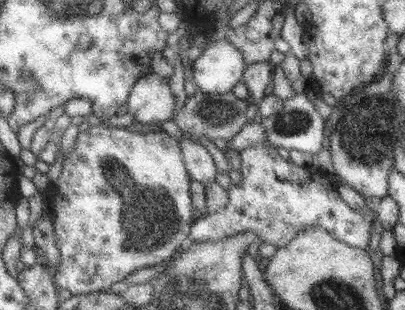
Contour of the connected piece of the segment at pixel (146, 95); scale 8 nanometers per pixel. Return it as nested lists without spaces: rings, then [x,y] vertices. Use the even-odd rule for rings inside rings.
[[[152,72],[136,84],[129,106],[129,112],[136,116],[138,122],[163,123],[177,116],[178,96],[162,74]]]

